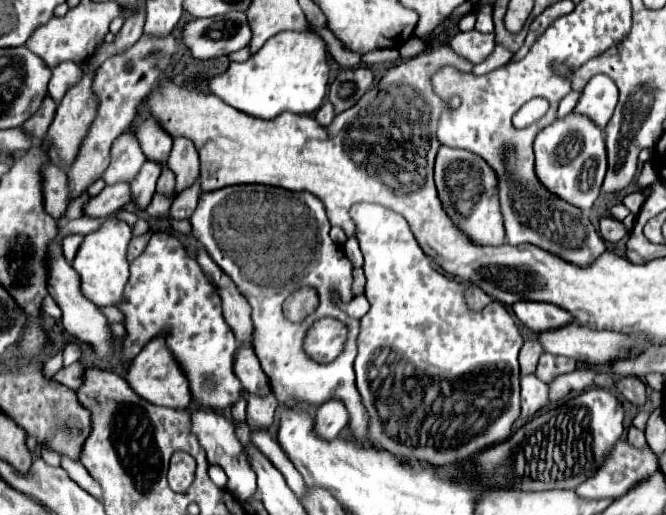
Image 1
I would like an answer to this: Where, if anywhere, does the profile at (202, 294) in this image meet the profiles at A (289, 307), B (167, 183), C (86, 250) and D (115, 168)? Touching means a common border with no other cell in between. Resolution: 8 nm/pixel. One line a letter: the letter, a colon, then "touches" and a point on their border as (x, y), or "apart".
A: apart
B: apart
C: touches (126, 283)
D: apart

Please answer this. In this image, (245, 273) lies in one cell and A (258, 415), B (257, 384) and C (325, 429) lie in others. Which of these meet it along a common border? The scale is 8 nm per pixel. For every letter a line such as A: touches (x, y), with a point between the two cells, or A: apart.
A: touches (276, 398)
B: touches (260, 365)
C: touches (345, 406)

